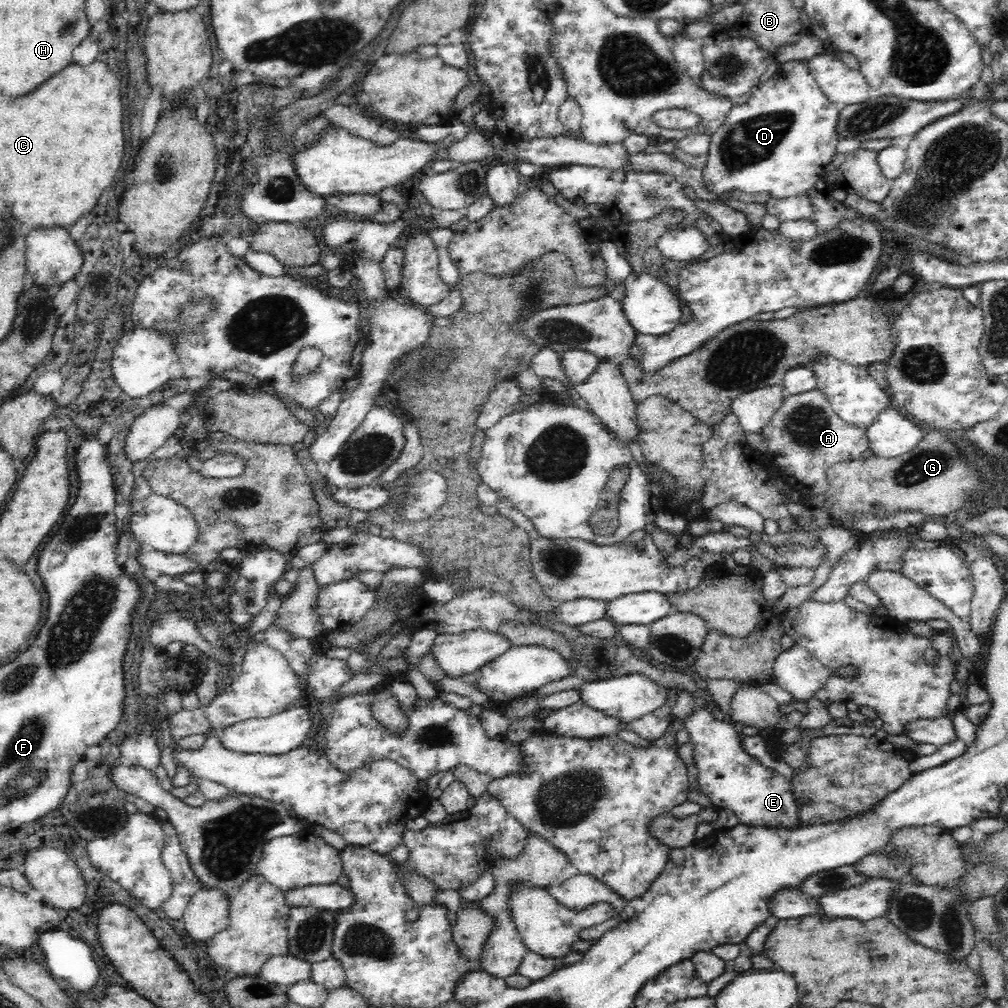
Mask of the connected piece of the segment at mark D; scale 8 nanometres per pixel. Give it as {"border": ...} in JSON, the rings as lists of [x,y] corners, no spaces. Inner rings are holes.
{"border":[[[792,60],[777,64],[777,71],[766,82],[751,88],[748,96],[735,102],[724,124],[711,135],[710,152],[702,169],[704,181],[717,195],[738,189],[755,193],[767,192],[774,198],[786,198],[804,192],[820,183],[824,170],[838,150],[838,118],[840,110],[822,92],[821,86],[810,72],[809,60]]]}

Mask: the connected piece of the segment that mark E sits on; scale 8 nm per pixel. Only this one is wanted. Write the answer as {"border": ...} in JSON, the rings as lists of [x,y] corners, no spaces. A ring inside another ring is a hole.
{"border":[[[696,706],[694,714],[683,723],[683,727],[690,734],[689,745],[693,747],[692,758],[694,767],[698,769],[696,780],[701,793],[707,795],[716,810],[730,810],[738,822],[743,825],[755,827],[789,828],[798,827],[798,814],[801,810],[801,802],[797,802],[792,781],[784,778],[783,774],[767,768],[760,760],[745,750],[743,738],[739,727],[728,719],[717,721],[710,715],[707,709]]]}

